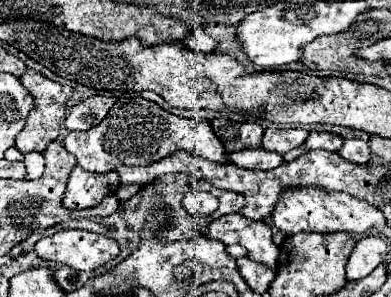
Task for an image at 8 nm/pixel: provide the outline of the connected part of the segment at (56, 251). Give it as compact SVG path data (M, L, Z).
M73 231L77 235L47 235L35 243L35 253L43 259L65 263L79 271L93 271L119 255L117 241L91 235L87 231Z

